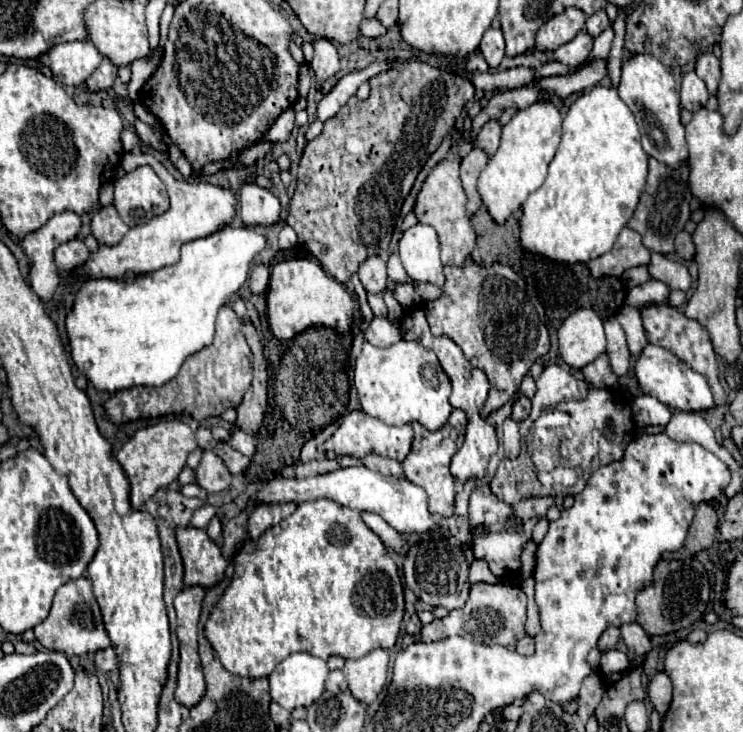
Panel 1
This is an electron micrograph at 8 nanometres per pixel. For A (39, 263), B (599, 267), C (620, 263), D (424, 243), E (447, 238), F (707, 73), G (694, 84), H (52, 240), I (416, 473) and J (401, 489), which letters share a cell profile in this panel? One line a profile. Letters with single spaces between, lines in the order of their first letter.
A H
B C
D
E
F
G
I
J

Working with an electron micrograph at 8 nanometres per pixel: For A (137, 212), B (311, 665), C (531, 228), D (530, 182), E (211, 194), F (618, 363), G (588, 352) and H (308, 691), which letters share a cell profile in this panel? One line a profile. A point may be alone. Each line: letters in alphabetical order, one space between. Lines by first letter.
A
B H
C
D
E
F
G

